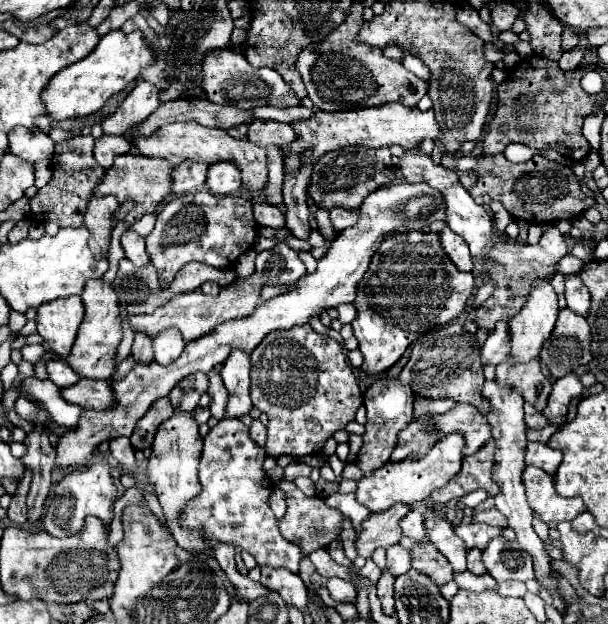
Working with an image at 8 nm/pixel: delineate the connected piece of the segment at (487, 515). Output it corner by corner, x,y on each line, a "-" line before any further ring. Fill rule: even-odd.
497,508
479,512
479,514
473,516
473,520
475,520
475,522
485,522
485,524
489,524
489,526
501,526
501,528
507,526
507,518
505,518

